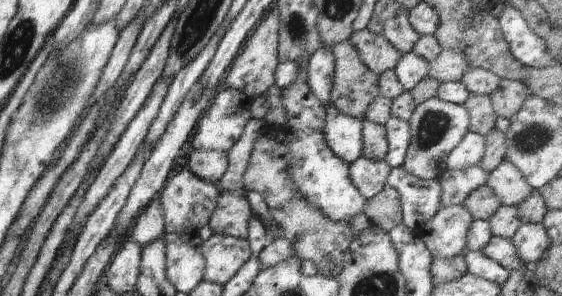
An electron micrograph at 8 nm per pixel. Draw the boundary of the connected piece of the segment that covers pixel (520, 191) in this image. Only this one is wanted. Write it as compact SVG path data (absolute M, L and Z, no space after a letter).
M502 161L492 173L489 173L487 185L500 197L502 206L517 206L532 195L524 175L510 163Z

